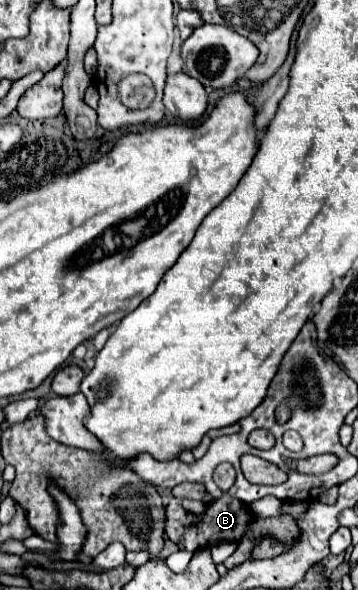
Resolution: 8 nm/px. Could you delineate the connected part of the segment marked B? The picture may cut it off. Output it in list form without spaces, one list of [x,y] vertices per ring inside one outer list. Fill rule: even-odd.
[[[223,493],[219,499],[207,503],[207,509],[201,515],[195,513],[187,513],[181,507],[179,499],[171,499],[167,505],[167,537],[177,543],[183,545],[187,551],[199,551],[205,547],[211,547],[219,541],[231,541],[231,543],[239,543],[249,527],[253,523],[253,513],[249,511],[249,507],[243,501],[233,499],[229,493]]]

